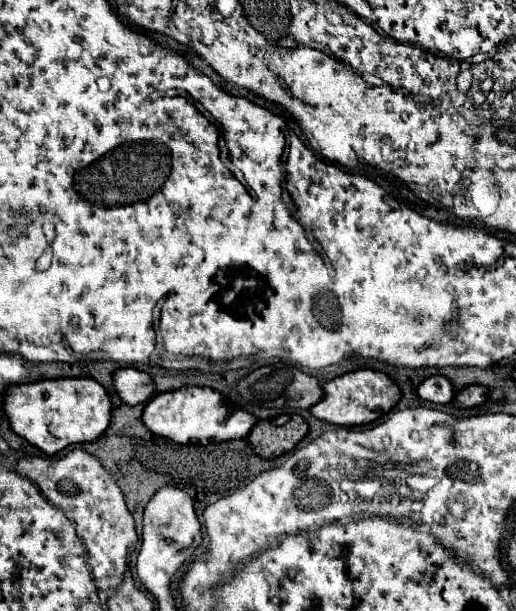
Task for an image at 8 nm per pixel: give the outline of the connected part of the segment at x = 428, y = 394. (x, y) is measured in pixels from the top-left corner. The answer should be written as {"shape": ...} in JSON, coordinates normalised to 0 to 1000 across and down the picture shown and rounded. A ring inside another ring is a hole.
{"shape":[[[839,614],[831,620],[824,620],[812,637],[808,637],[812,650],[824,653],[824,656],[835,656],[835,660],[870,660],[882,646],[878,640],[878,630],[866,617],[859,614]]]}

